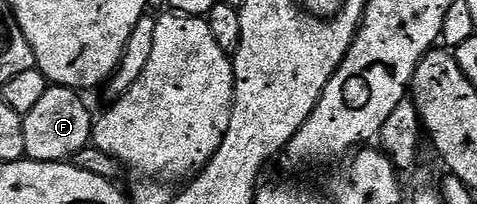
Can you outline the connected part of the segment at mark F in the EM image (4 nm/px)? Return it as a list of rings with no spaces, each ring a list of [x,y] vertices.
[[[50,86],[47,94],[23,117],[23,142],[25,156],[30,160],[55,162],[68,161],[76,152],[83,150],[93,139],[95,116],[89,113],[80,91],[75,88]]]

